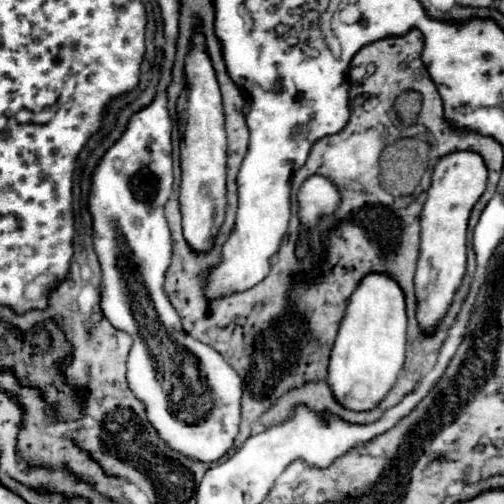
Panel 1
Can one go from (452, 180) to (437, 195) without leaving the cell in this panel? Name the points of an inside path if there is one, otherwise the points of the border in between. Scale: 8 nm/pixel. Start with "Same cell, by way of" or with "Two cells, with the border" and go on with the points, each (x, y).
Same cell, by way of (446, 190)

